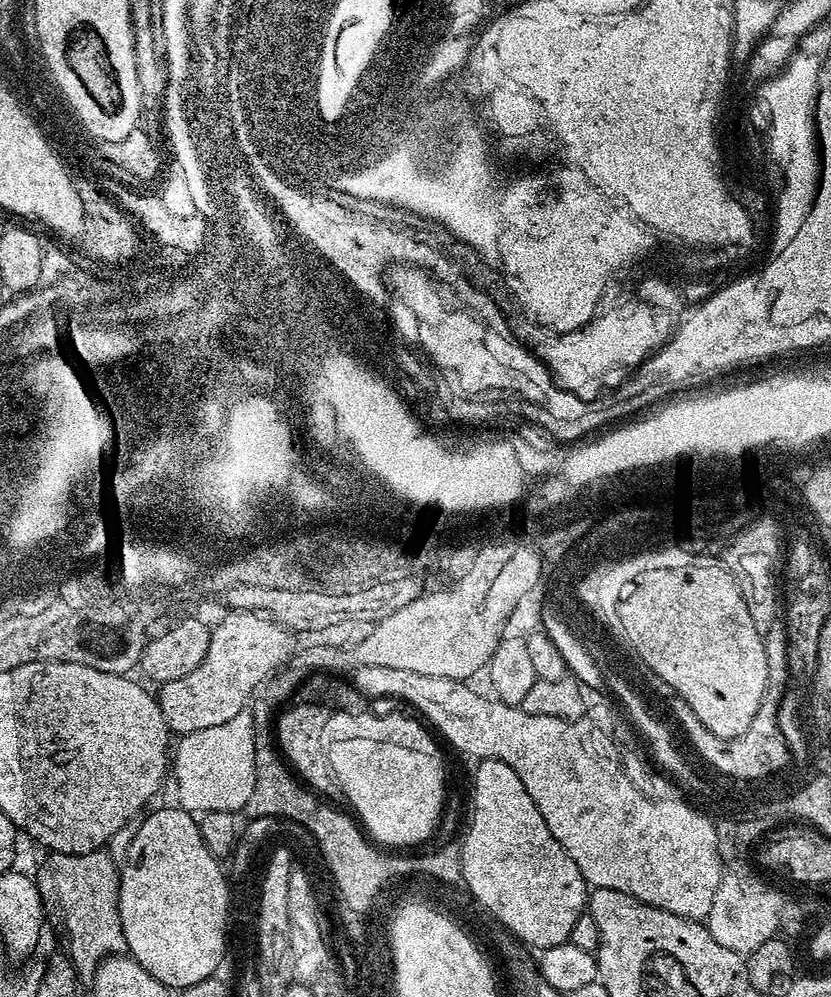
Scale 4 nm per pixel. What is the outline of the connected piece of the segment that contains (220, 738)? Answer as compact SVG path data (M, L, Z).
M245 710L234 714L222 726L210 730L189 732L179 737L180 745L174 748L174 776L179 807L186 812L199 814L210 810L239 813L254 794L254 726L252 712Z

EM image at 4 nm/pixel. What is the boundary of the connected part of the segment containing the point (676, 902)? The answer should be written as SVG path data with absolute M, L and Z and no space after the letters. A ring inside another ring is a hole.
M359 665L358 669L355 686L365 697L393 696L396 700L405 700L458 751L476 756L477 761L506 762L506 766L522 778L522 786L526 786L526 794L530 794L534 806L538 806L550 834L554 834L566 854L570 854L592 888L622 890L622 894L630 894L644 904L684 916L687 920L703 921L710 914L710 902L714 902L714 890L718 890L722 875L718 842L713 840L712 828L696 813L680 808L680 804L672 804L672 808L668 808L668 804L664 804L664 808L660 808L660 804L648 804L648 800L616 772L616 764L612 764L604 752L596 752L596 748L588 744L588 740L596 740L596 732L580 728L573 720L526 714L518 706L504 704L491 695L479 696L474 689L467 688L467 683L450 678L385 666L365 668Z

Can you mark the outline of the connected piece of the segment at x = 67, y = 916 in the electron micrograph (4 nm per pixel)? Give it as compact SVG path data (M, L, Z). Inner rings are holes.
M107 850L86 854L52 852L38 875L41 893L49 905L56 904L68 939L66 955L82 978L91 978L96 967L107 956L115 956L126 949L122 922L118 914L120 874L118 864Z

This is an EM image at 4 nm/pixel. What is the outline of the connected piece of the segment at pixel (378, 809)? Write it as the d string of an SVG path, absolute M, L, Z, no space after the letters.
M352 740L352 744L336 744L328 755L328 765L332 768L343 799L352 803L355 815L368 834L376 833L382 840L393 842L393 848L417 846L432 836L440 811L444 808L444 778L446 768L436 768L428 756L416 756L416 752L404 752L404 748L392 748L392 744L368 744L368 740Z

